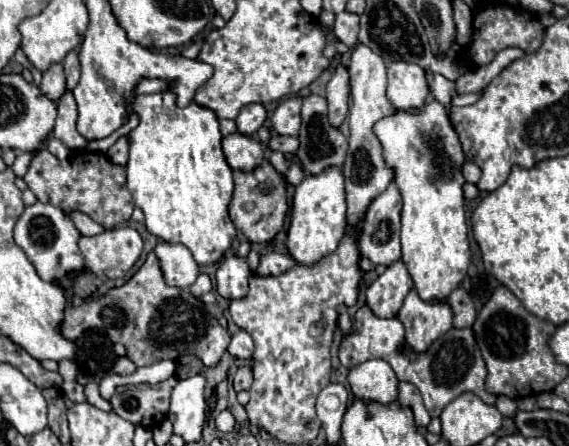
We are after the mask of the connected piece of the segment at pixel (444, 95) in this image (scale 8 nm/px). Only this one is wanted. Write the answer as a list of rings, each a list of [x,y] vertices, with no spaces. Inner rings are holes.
[[[433,74],[433,96],[449,110],[451,106],[451,98],[453,98],[453,82],[449,82],[445,76],[441,74]]]

